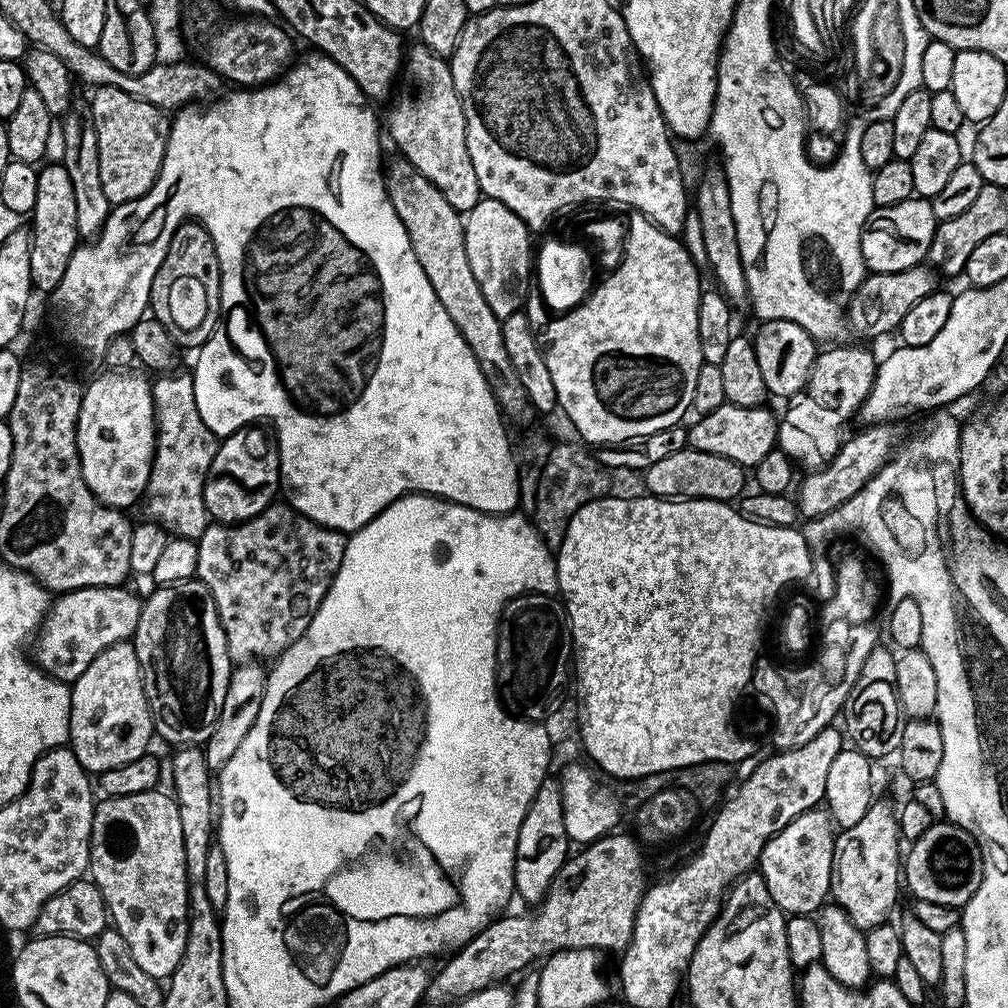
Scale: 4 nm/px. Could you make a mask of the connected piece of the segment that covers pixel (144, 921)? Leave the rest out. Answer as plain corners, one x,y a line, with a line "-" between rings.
164,790
101,799
97,803
92,823
92,853
88,863
90,878
96,883
98,890
102,890
102,898
108,907
111,923
122,934
122,938
126,938
130,954
134,954
138,966
142,966
146,974
164,982
180,965
186,950
190,915
190,881
178,806
167,791
164,791
166,793
160,791

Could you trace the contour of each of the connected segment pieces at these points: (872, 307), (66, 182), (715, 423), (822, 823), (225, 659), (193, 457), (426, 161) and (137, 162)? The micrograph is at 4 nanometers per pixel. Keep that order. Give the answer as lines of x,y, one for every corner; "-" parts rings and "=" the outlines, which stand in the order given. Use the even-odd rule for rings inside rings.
927,263
916,264
913,268
907,268
901,272
874,272
865,275
860,289
852,295
852,303
846,309
846,324
849,329
852,328
860,336
884,336
887,332
895,333
900,327
902,318
906,318
909,312
917,302
922,302
931,292
937,291
938,273
935,268
=
62,162
47,164
38,171
38,199
30,213
30,278
37,293
52,294
62,282
62,274
66,274
66,266
70,266
70,258
82,237
78,230
78,214
74,211
74,185
70,183
70,174
66,174
66,166
=
725,402
718,406
718,410
699,417
695,422
696,425
688,428
688,443
691,447
706,454
722,454
722,458
730,458
748,470
755,469
756,464
777,447
778,416
768,406
747,408
=
817,806
798,814
790,826
778,830
770,842
766,842
758,871
766,882
766,890
770,890
770,898
774,898
788,916
812,916
819,913
829,899
836,837
828,808
=
198,578
179,580
155,589
142,603
134,643
140,673
144,679
144,693
152,715
155,735
171,746
202,746
210,738
218,722
218,710
226,702
226,686
230,686
230,674
234,662
228,656
226,634
214,606
210,590
=
176,371
157,375
152,380
158,439
142,505
148,511
147,519
159,524
165,532
199,541
210,523
204,501
204,483
210,462
214,462
218,437
212,433
210,426
206,426
206,422
202,422
202,414
198,414
191,371
=
413,44
413,48
411,45
407,49
404,58
402,75
398,80
398,95
391,101
393,104
388,112
388,120
386,116
386,132
392,135
393,142
400,147
399,155
409,160
426,178
430,178
430,182
442,190
446,202
450,202
456,212
466,214
474,210
474,206
482,199
482,193
478,186
478,174
474,174
474,162
470,162
470,150
466,146
466,118
460,95
454,86
452,66
445,57
434,54
434,50
424,44
=
101,86
91,94
90,107
94,130
98,134
98,170
102,173
102,191
106,194
109,205
134,202
142,198
142,194
146,194
158,178
162,158
166,154
169,117
150,102
142,102
142,98
134,98
134,94
126,94
126,90
118,90
114,86

